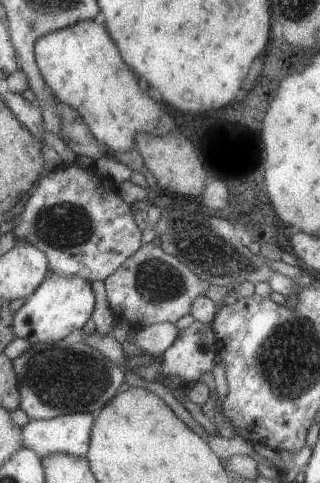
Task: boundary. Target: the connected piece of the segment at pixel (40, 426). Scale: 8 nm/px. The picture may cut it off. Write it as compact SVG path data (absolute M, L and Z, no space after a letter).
M90 413L65 414L48 420L30 420L21 428L22 446L32 449L40 458L49 454L66 453L85 456L90 448L91 430L96 416Z

